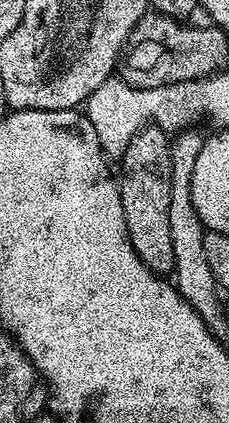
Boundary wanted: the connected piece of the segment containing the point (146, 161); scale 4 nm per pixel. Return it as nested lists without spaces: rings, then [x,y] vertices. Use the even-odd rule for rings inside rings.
[[[155,123],[137,130],[119,158],[118,184],[126,231],[138,259],[154,273],[168,275],[174,269],[174,243],[170,240],[170,191],[172,190],[172,141]]]

